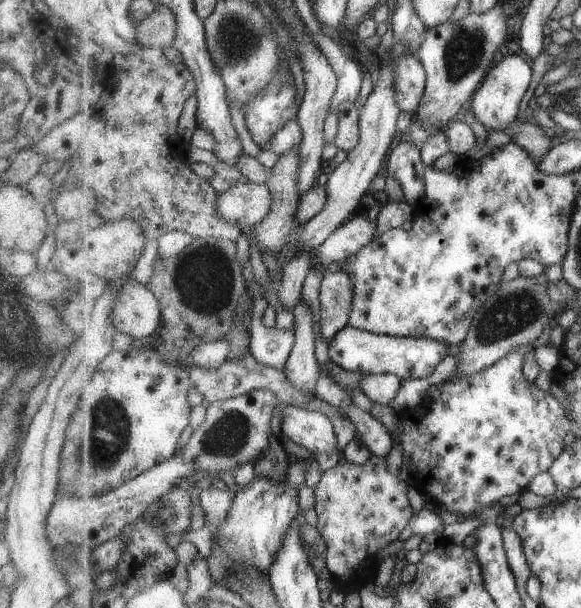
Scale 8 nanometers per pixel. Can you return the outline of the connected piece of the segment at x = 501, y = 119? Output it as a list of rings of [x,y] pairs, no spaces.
[[[509,55],[489,70],[488,76],[474,94],[471,102],[471,111],[475,118],[484,126],[485,130],[505,131],[511,122],[520,117],[521,98],[529,90],[533,78],[533,68],[521,56]]]

